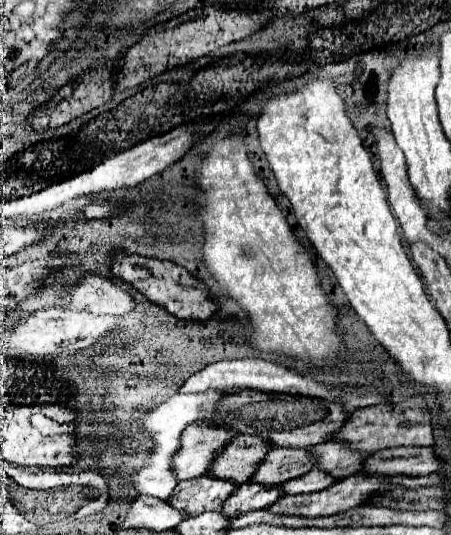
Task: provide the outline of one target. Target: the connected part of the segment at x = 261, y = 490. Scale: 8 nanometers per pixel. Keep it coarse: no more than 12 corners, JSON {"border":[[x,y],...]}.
{"border":[[240,485],[224,513],[238,517],[284,497],[280,485]]}

